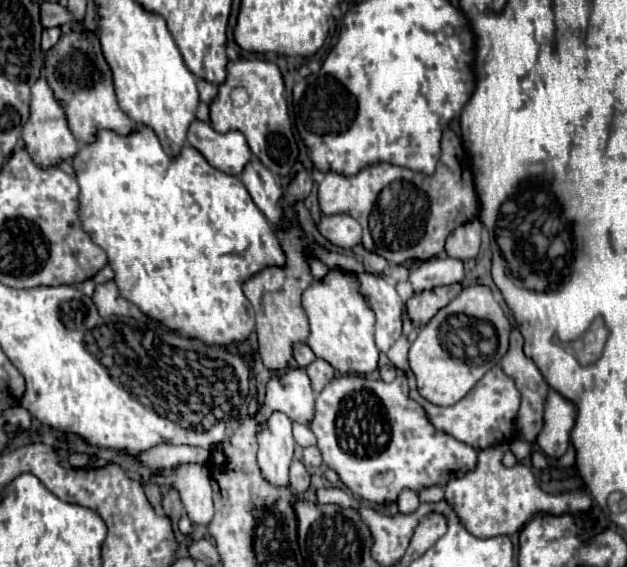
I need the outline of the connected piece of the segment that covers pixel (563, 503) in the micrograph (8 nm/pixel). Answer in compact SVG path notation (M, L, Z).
M507 443L499 447L489 447L487 451L479 451L479 467L463 475L461 479L453 479L445 487L445 501L451 505L451 509L457 513L459 521L471 535L479 539L513 535L537 511L547 511L553 515L581 515L591 507L591 497L583 491L563 495L543 493L529 467L525 467L523 463L517 463L515 467L505 467L501 463L505 449L509 449Z

